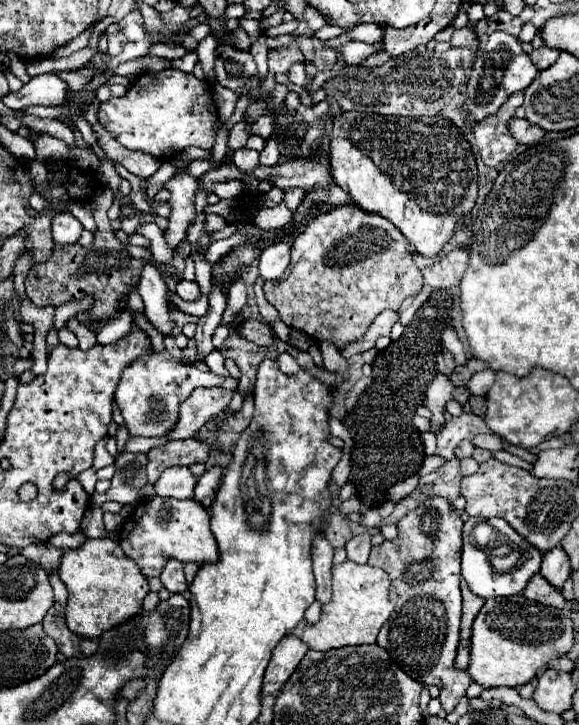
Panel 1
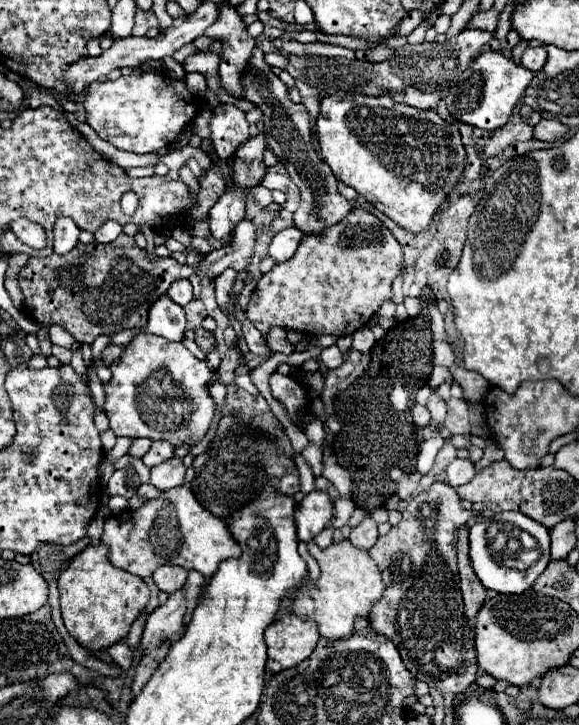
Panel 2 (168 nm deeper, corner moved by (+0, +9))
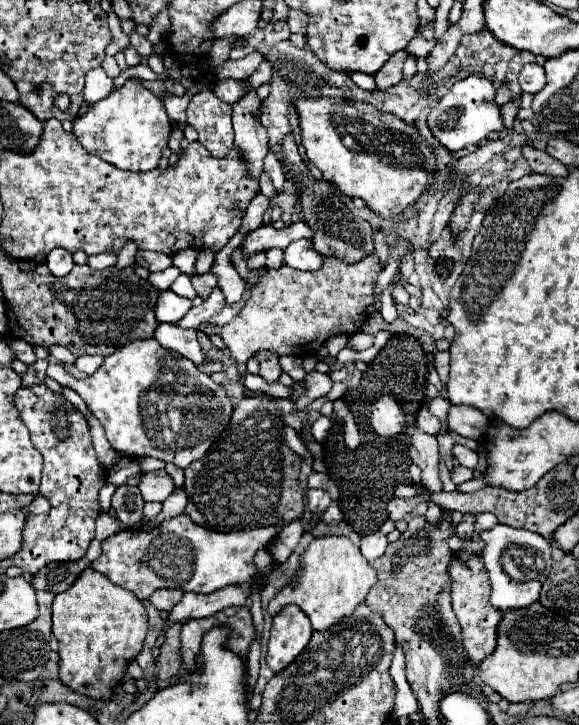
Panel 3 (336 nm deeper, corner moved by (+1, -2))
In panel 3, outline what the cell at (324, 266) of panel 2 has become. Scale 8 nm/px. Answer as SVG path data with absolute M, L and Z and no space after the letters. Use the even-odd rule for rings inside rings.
M369 254L353 264L341 258L323 256L323 266L315 272L293 270L285 264L277 270L261 268L259 272L261 272L259 282L251 288L251 296L245 302L239 316L221 328L221 338L229 348L229 354L235 360L235 364L247 362L257 350L271 350L277 356L281 354L303 356L303 352L305 356L309 354L313 356L331 336L341 336L341 334L351 336L357 330L361 330L361 326L367 322L367 312L369 306L373 304L373 284L377 276L383 272L383 264L375 254Z

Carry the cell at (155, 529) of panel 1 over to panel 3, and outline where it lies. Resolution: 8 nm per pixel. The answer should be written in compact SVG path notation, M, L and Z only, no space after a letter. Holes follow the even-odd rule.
M187 514L167 518L145 532L139 528L121 530L103 540L103 554L93 560L93 568L105 574L113 584L131 590L139 600L145 600L157 588L179 588L183 592L213 593L229 584L249 584L255 574L253 556L259 546L271 542L285 524L277 522L265 528L251 528L239 532L207 530Z

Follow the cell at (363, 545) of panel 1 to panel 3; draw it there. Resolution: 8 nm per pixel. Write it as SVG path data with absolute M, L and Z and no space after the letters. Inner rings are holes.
M373 532L373 534L367 534L367 536L361 536L359 540L359 550L361 554L371 562L371 560L377 560L379 556L383 556L385 548L387 548L387 538L383 532Z

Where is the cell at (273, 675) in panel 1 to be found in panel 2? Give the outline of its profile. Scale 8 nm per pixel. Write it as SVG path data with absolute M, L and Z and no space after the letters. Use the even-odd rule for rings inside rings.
M290 613L268 625L264 639L268 647L268 667L272 673L278 673L310 657L320 637L314 621Z

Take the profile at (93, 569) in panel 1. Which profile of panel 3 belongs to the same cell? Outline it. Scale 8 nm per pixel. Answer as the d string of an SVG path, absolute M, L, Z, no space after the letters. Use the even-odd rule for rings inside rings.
M85 568L85 572L81 572L73 586L57 594L53 600L53 634L59 640L59 676L63 684L91 698L109 698L113 690L123 682L123 674L129 660L139 654L147 628L147 610L143 602L133 596L133 592L117 588L111 580L107 580L107 576L101 576L101 572Z

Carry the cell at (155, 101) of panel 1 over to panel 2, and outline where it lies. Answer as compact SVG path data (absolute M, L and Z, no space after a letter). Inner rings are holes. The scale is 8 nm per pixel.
M130 73L116 81L94 81L86 89L86 123L98 133L100 139L112 143L116 149L130 153L156 153L174 143L176 135L190 125L200 111L200 101L186 91L184 81L170 79L162 73Z

